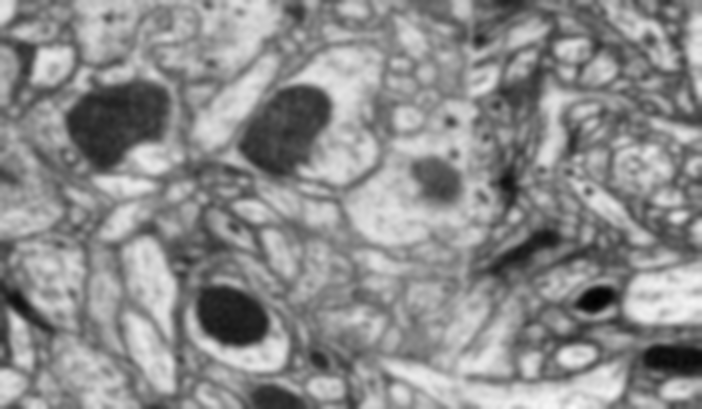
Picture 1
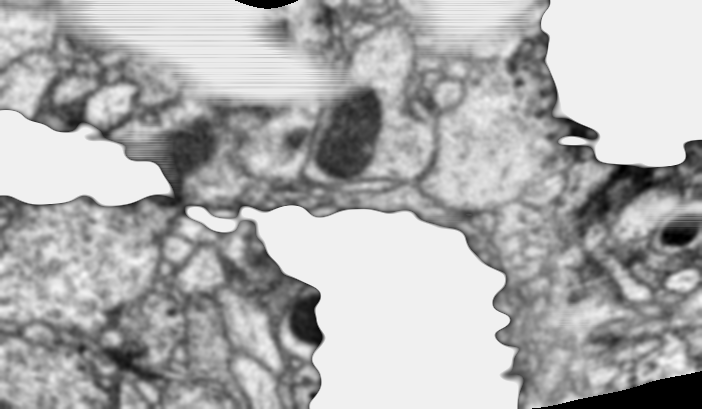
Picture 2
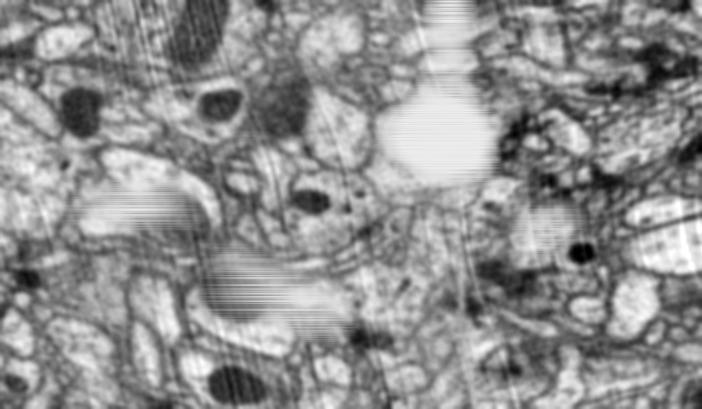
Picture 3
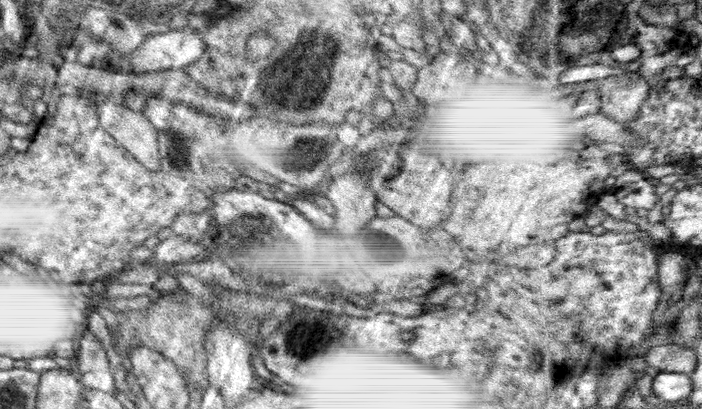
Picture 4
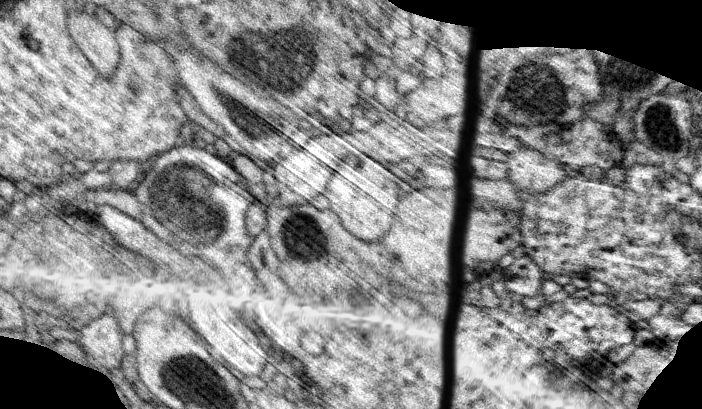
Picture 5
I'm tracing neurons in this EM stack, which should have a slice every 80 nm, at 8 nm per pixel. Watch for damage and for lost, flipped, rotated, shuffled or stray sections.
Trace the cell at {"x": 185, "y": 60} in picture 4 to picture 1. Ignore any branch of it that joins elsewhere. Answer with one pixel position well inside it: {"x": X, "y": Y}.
{"x": 53, "y": 63}

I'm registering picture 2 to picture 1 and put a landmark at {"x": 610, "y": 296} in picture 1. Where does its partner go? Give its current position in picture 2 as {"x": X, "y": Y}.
{"x": 692, "y": 226}

